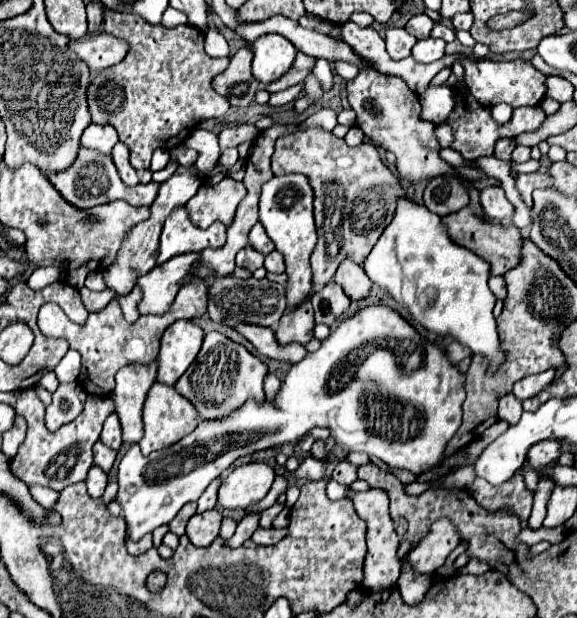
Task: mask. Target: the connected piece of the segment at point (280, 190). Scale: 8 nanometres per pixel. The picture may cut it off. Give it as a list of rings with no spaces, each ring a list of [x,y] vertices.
[[[290,173],[282,177],[270,179],[262,185],[260,197],[260,223],[264,225],[268,237],[274,241],[276,249],[284,255],[286,275],[288,275],[288,307],[296,307],[304,301],[304,297],[312,291],[312,271],[310,271],[310,255],[316,245],[316,227],[312,213],[314,193],[308,179],[302,173]]]

